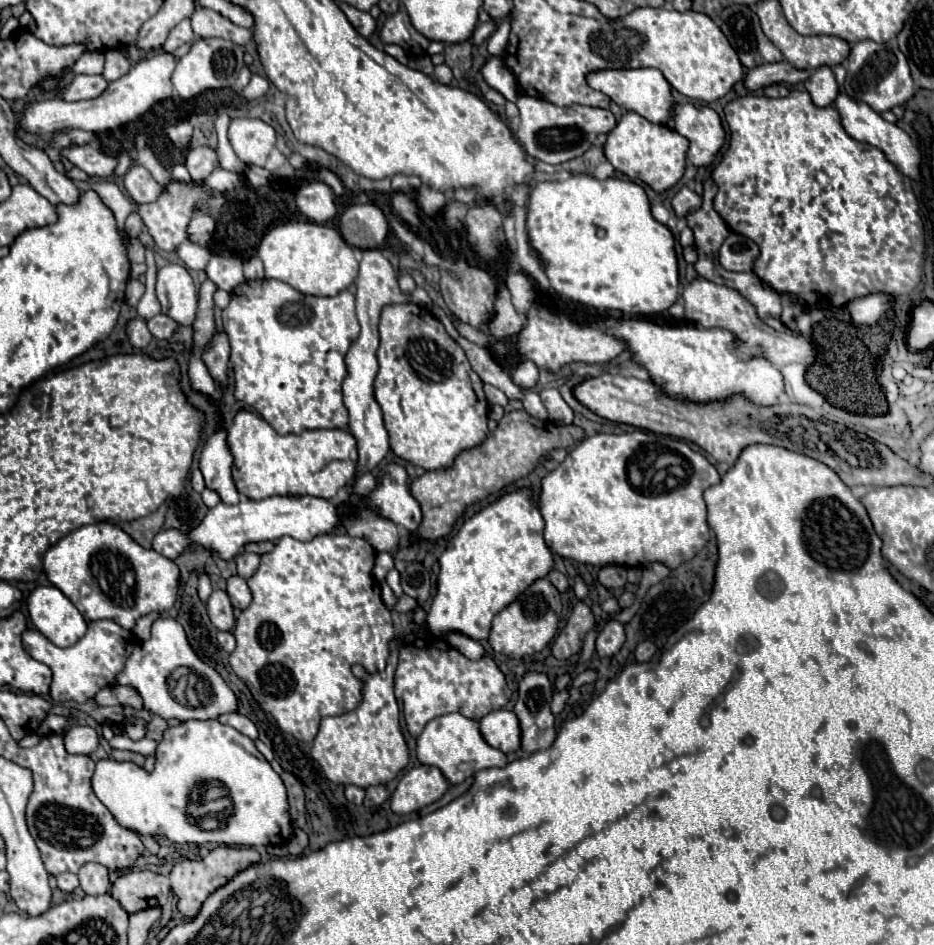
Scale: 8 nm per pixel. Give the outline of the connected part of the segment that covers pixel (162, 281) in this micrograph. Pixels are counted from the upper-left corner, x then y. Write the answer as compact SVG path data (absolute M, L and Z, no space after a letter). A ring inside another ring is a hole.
M167 263L165 267L161 267L157 271L157 299L161 303L161 309L165 315L173 317L179 325L193 325L195 321L195 313L197 313L197 289L193 285L193 279L189 275L189 271L181 265L173 265Z

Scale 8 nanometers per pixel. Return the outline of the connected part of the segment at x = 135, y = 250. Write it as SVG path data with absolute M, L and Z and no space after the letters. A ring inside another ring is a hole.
M129 237L129 245L127 245L127 255L131 263L143 263L145 261L145 247L137 237Z

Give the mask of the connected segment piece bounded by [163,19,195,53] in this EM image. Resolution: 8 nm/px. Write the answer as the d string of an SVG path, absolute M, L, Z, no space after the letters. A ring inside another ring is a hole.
M183 19L179 25L175 25L171 31L169 31L169 37L167 41L163 43L163 49L167 53L173 53L175 49L179 49L181 45L193 41L195 35L193 35L193 29L191 29L191 21L189 19Z

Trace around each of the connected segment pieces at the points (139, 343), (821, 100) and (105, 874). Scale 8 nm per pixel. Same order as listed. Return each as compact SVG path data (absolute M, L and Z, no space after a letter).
M129 319L127 321L127 337L129 337L129 343L137 349L145 349L149 345L149 341L153 339L145 327L145 321L143 319Z
M831 67L815 69L811 73L811 77L805 81L805 89L809 91L809 95L817 107L831 105L839 93L839 87L837 87Z
M85 863L79 869L79 883L87 895L103 895L109 891L109 869L99 863Z

